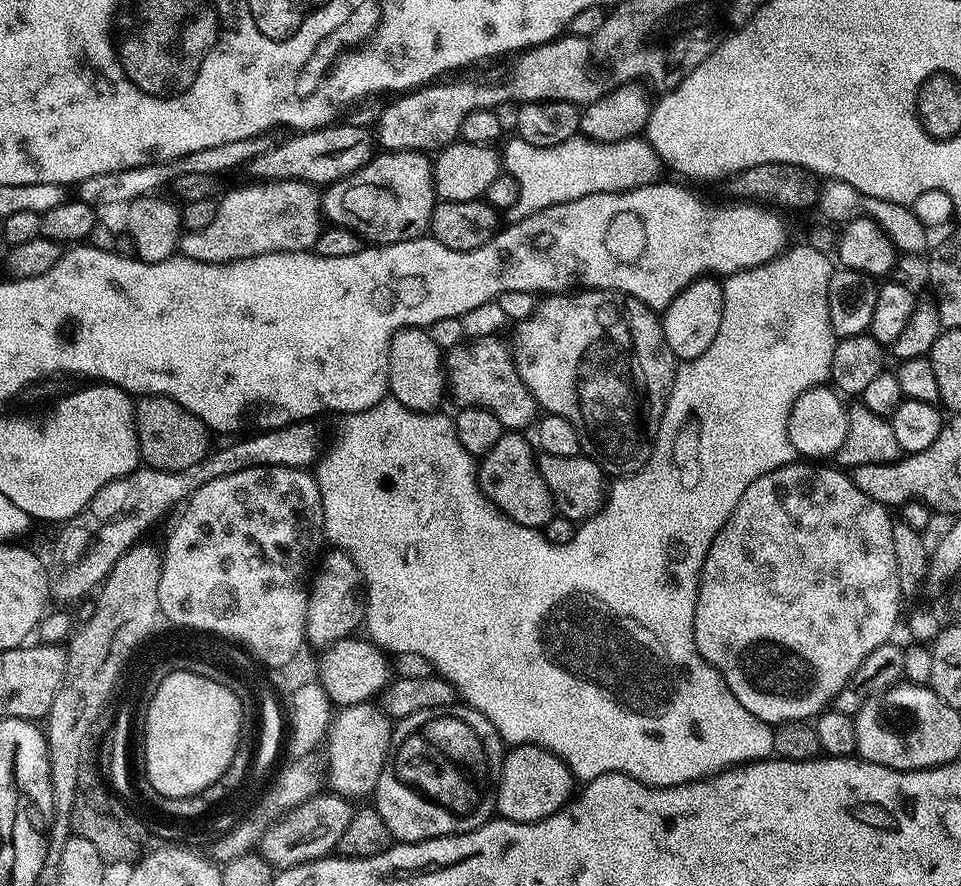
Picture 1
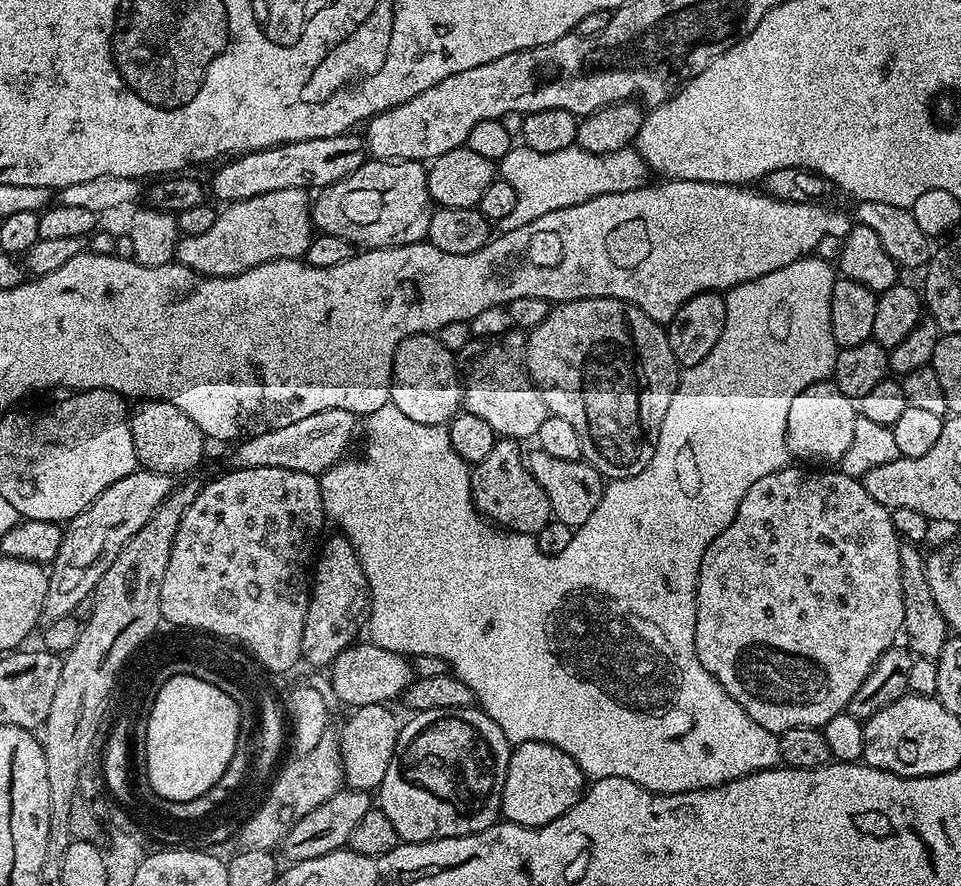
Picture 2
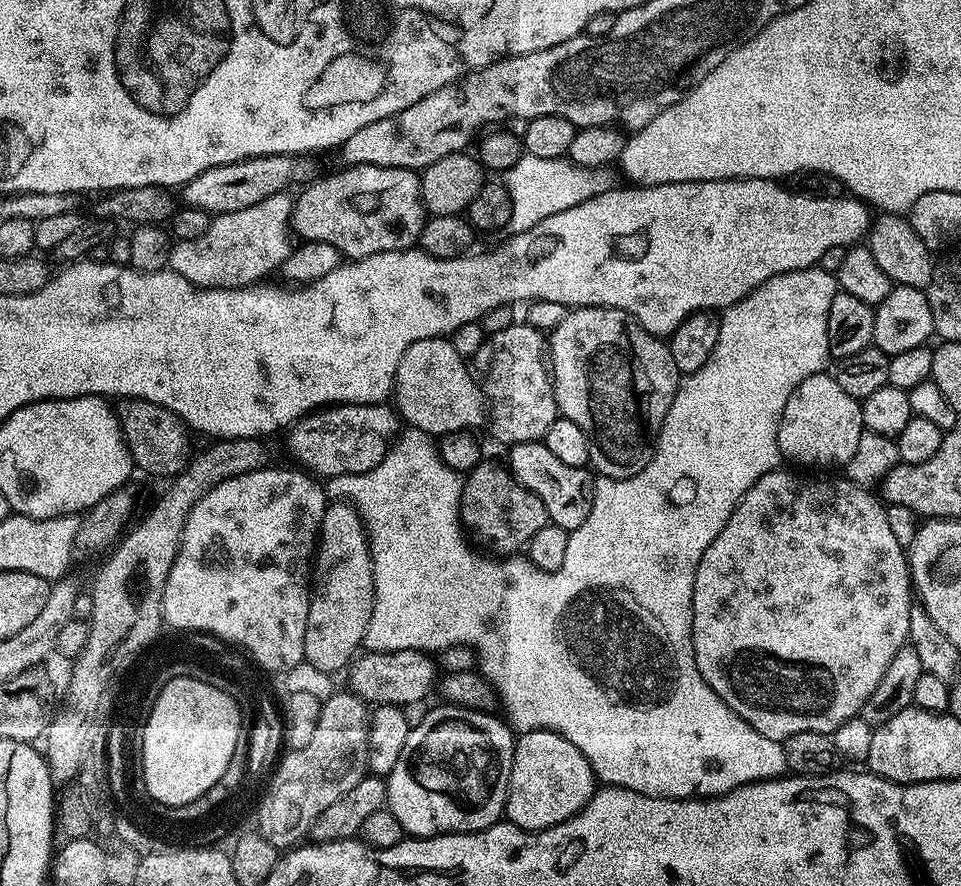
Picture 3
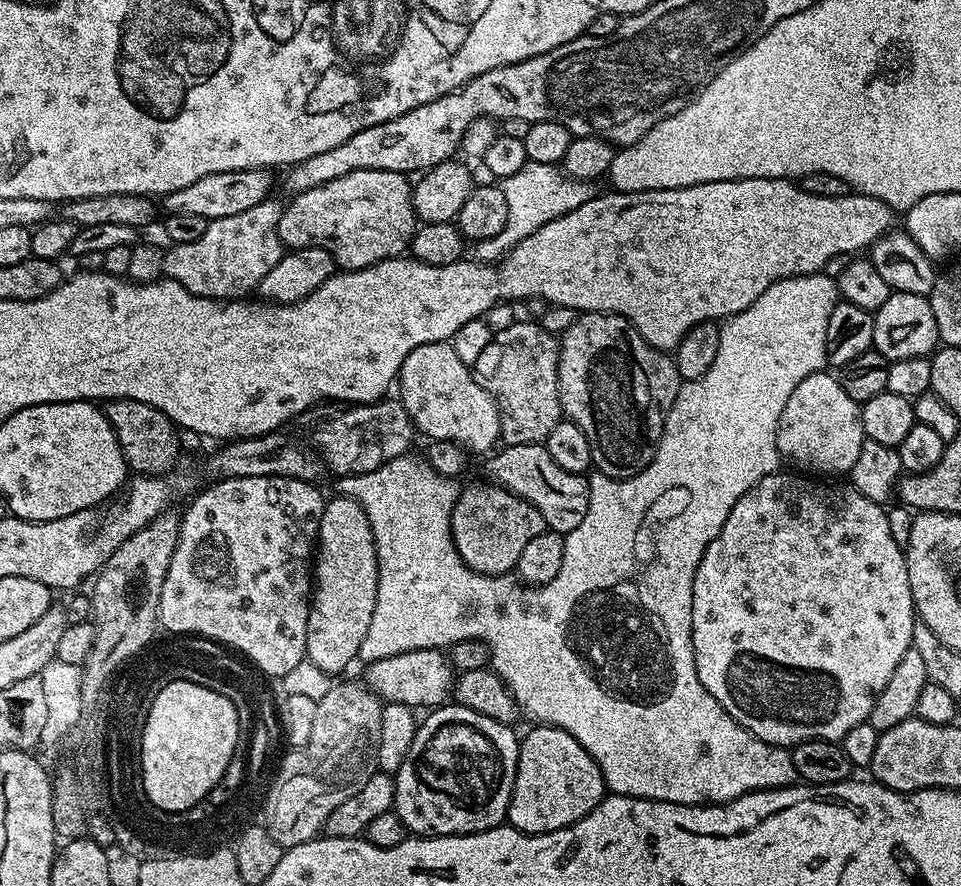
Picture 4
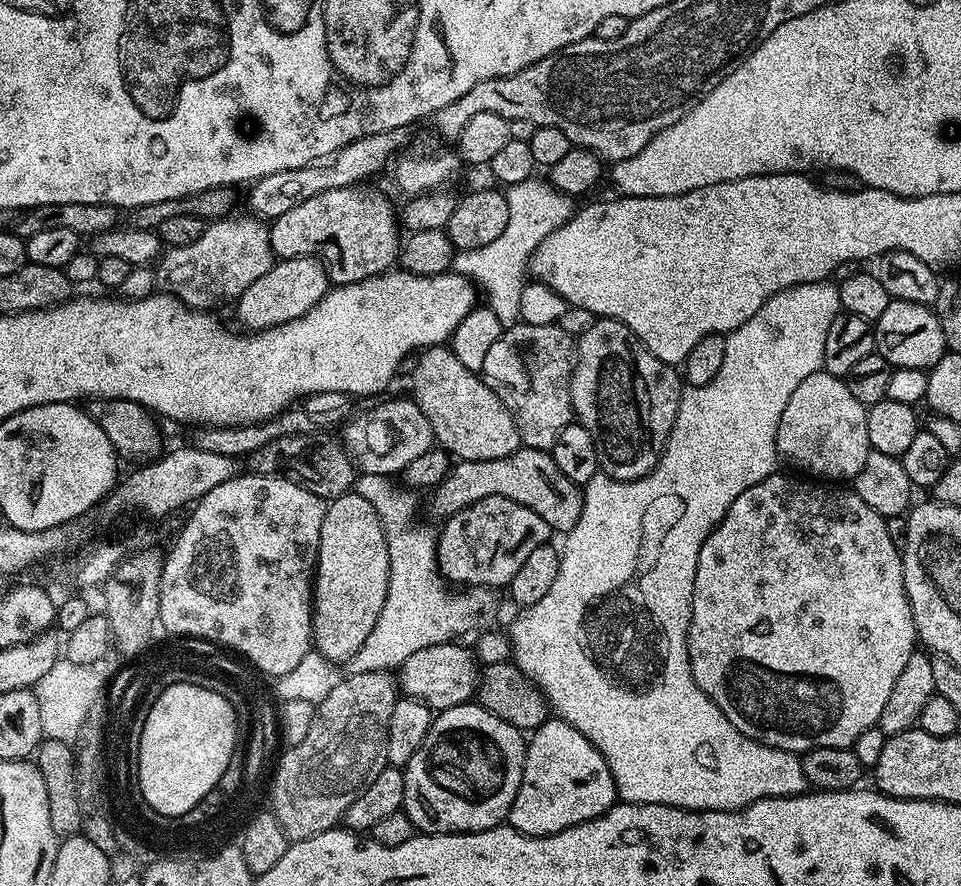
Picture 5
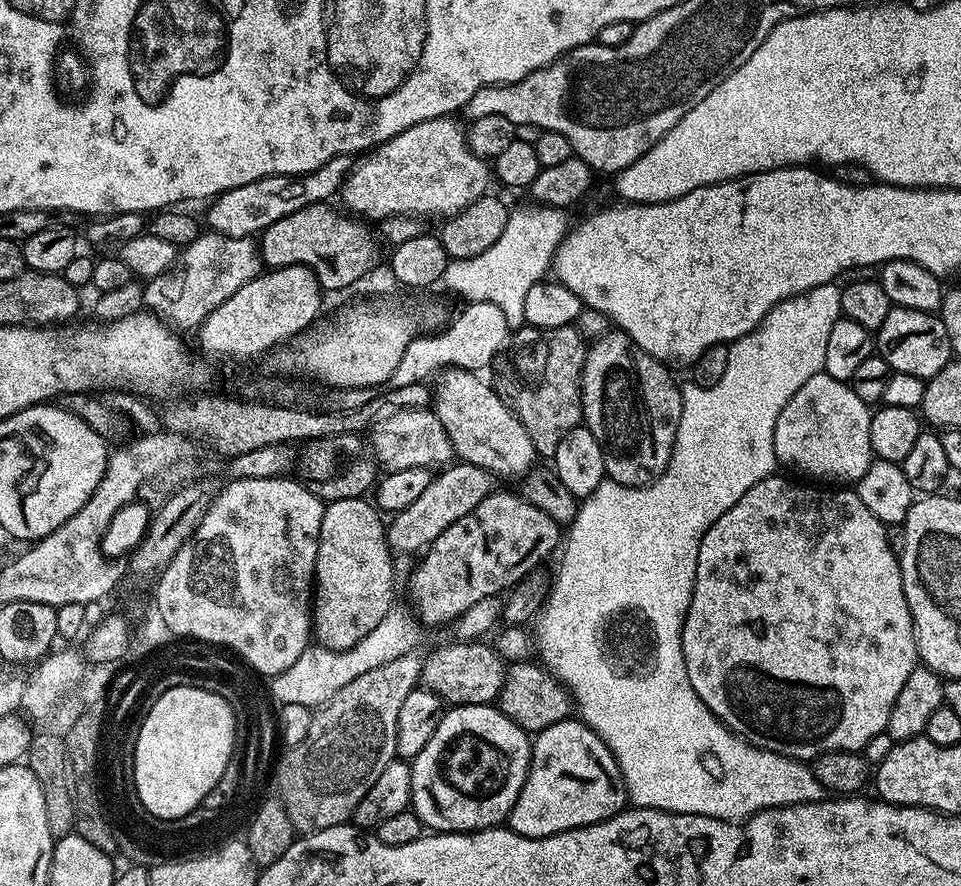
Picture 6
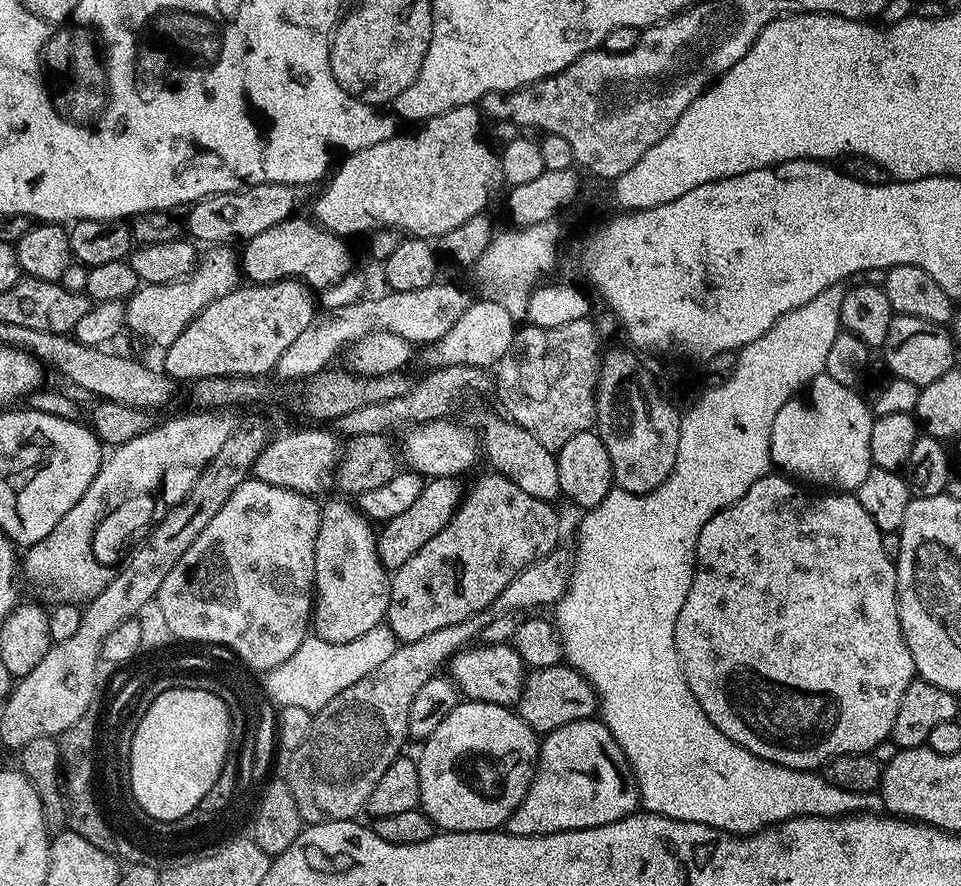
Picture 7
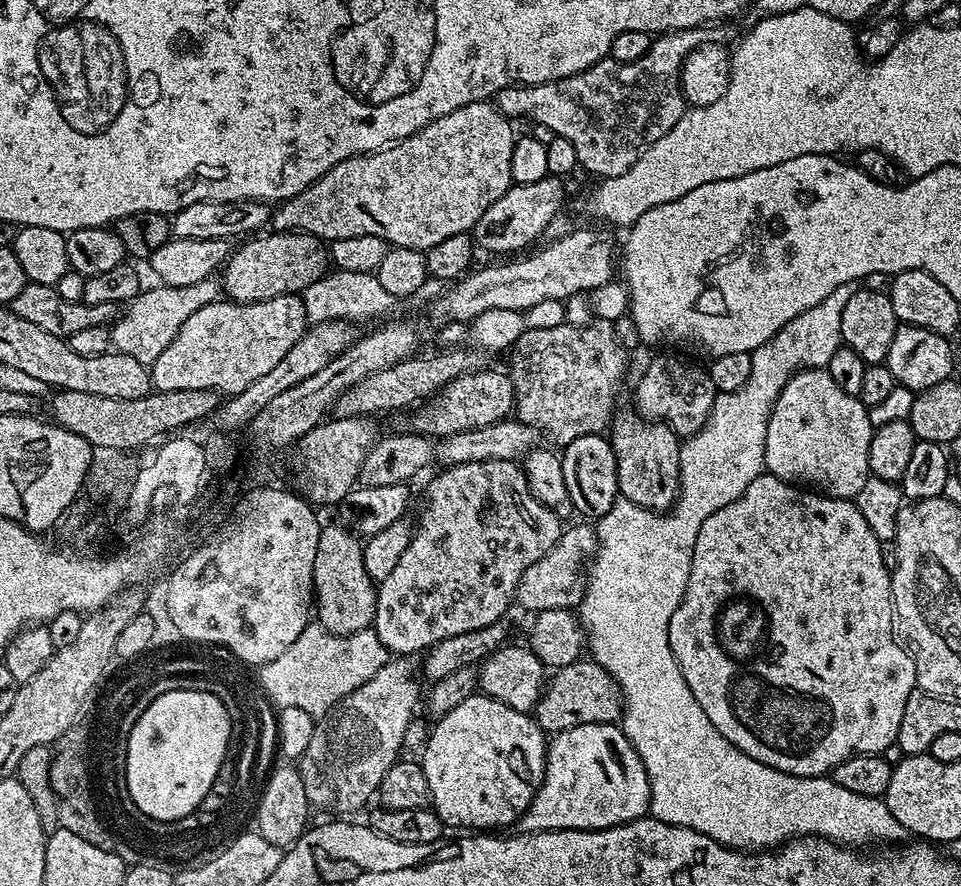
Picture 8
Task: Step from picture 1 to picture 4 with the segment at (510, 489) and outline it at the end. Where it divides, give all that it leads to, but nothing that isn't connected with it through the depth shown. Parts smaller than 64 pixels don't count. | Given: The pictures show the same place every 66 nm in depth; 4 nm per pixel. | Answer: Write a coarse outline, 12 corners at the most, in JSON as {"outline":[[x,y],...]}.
{"outline":[[495,482],[457,495],[452,537],[466,566],[515,569],[546,530],[533,504]]}

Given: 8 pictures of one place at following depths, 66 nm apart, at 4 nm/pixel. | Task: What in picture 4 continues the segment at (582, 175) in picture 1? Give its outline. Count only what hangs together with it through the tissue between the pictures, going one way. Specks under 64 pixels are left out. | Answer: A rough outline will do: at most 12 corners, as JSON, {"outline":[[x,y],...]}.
{"outline":[[529,161],[502,182],[509,213],[475,243],[498,262],[518,242],[596,195],[553,164]]}

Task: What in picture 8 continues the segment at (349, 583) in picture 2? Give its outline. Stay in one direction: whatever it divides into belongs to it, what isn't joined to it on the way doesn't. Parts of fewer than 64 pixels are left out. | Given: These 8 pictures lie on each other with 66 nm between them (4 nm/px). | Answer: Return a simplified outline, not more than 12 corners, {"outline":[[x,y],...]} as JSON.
{"outline":[[320,529],[317,623],[334,638],[371,627],[376,584],[356,533]]}

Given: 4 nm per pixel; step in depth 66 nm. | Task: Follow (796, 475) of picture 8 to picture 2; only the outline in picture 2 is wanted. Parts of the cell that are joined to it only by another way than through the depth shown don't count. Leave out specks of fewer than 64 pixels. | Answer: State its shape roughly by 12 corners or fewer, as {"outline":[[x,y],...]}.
{"outline":[[832,382],[811,384],[786,414],[789,457],[835,465],[858,408]]}

